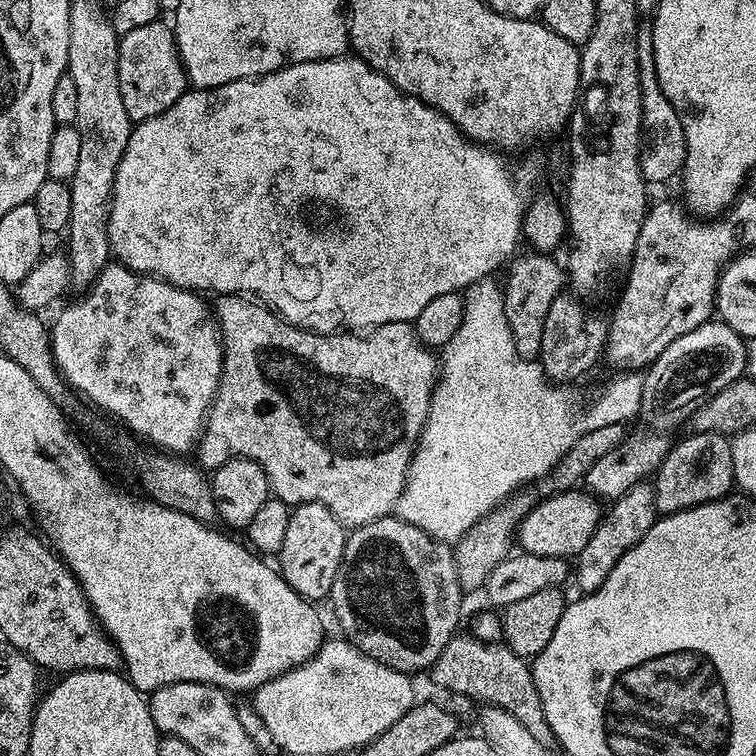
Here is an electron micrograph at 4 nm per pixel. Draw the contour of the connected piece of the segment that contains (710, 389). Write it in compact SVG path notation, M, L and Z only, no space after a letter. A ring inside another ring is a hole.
M709 322L698 326L698 330L690 330L690 334L682 334L682 338L674 338L653 364L648 365L642 379L642 402L640 416L652 428L660 432L672 432L675 428L683 429L687 425L690 414L706 404L718 390L726 390L734 381L745 375L748 367L748 346L744 337L739 336L730 326L722 322Z

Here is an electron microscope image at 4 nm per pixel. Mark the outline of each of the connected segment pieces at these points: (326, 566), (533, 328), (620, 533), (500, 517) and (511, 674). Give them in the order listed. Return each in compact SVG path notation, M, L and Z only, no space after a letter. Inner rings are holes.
M297 504L292 508L290 522L286 525L286 539L282 541L282 550L278 554L279 571L284 577L284 581L305 600L320 602L320 599L331 597L334 578L340 569L342 554L344 553L344 541L346 539L346 529L344 525L326 510L326 506L321 504Z
M535 250L529 256L517 255L507 265L508 281L503 281L504 305L506 318L510 322L510 330L514 334L514 350L527 360L539 361L542 350L542 326L546 326L546 313L566 288L566 268L552 254Z
M638 483L609 508L612 509L609 512L607 509L603 513L590 542L586 542L586 546L574 560L574 584L576 580L577 586L581 588L579 591L584 594L598 590L598 586L602 586L606 578L610 578L610 570L618 566L618 558L622 558L622 554L630 551L643 538L646 530L654 526L654 522L658 519L656 489L651 483Z
M532 490L513 492L504 503L499 504L492 512L479 520L463 539L457 541L453 556L463 591L481 589L493 572L494 566L498 566L498 562L502 562L510 555L520 530L520 523L536 503L538 503L538 496L535 496Z
M457 634L430 669L430 675L439 689L458 694L472 694L481 703L506 710L525 726L534 738L545 744L555 741L549 723L544 718L544 703L534 686L531 665L500 642L479 640L475 635Z

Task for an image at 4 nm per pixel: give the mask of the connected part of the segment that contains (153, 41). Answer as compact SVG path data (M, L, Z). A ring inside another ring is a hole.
M155 20L150 26L141 26L139 30L130 30L130 34L119 37L118 50L118 90L122 90L122 106L133 122L149 120L162 110L170 110L184 92L189 91L188 75L180 60L180 51L176 45L176 34L164 22Z

